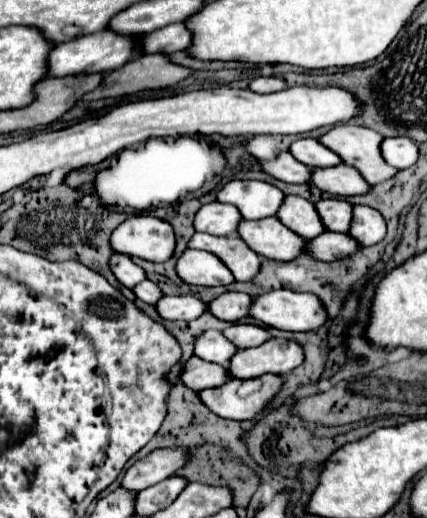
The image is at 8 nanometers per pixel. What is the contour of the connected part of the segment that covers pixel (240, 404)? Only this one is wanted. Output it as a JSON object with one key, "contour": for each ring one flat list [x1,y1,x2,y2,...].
{"contour":[[263,375,261,391,245,395,245,397,239,395,239,385,243,383,239,379,233,379,233,381,229,379,225,385,215,387,215,389,203,389,199,395,201,395,201,401,219,417,251,421,251,419,261,417,267,411,273,397,283,387,285,379,287,375]]}

